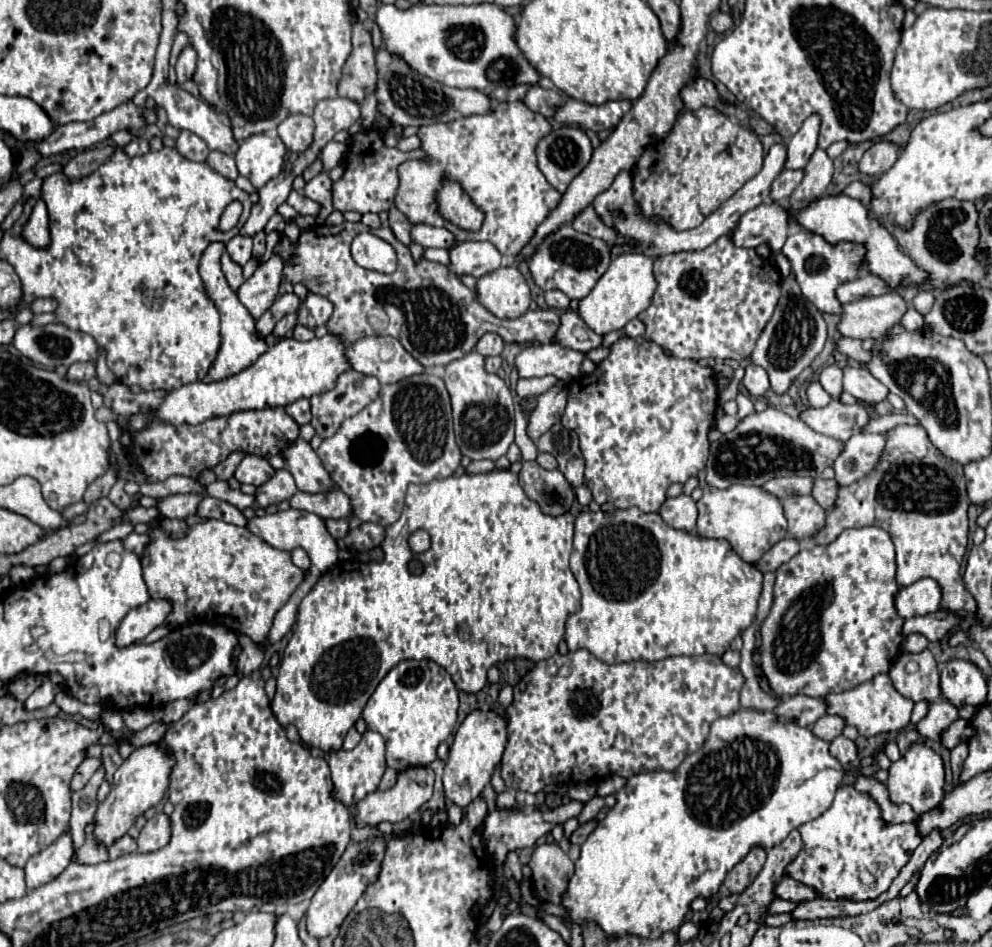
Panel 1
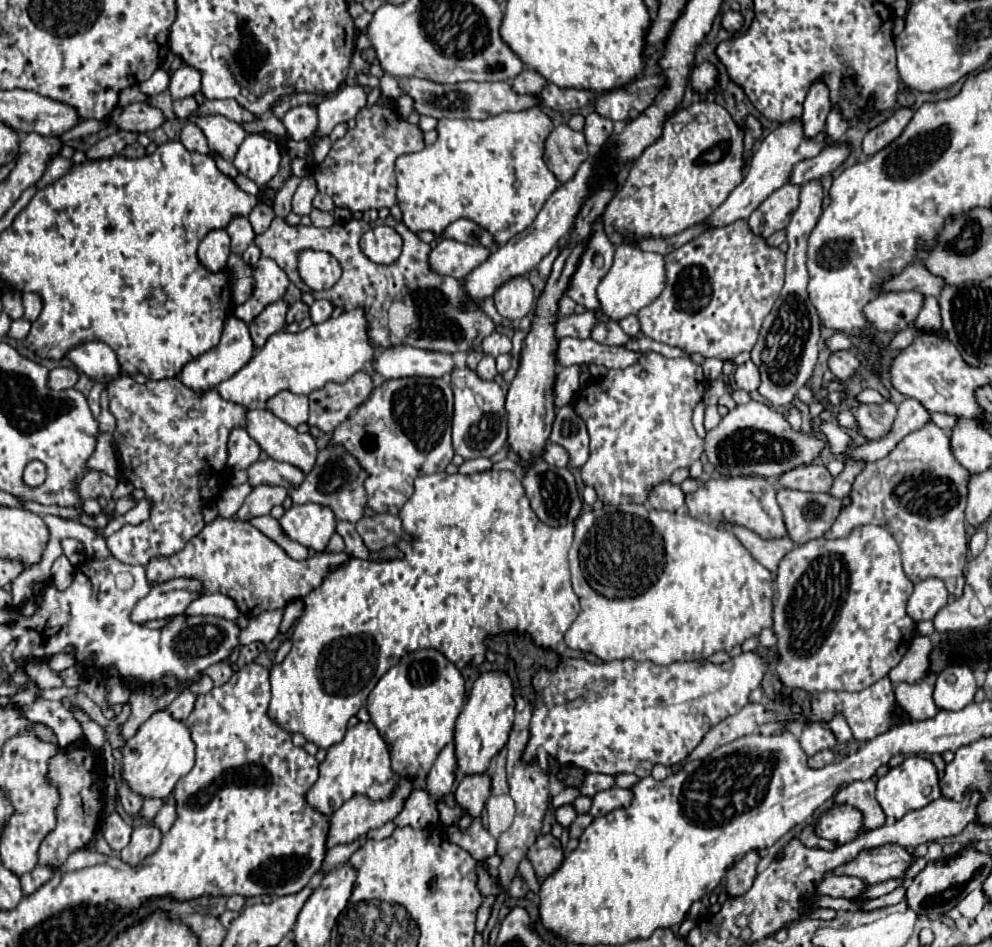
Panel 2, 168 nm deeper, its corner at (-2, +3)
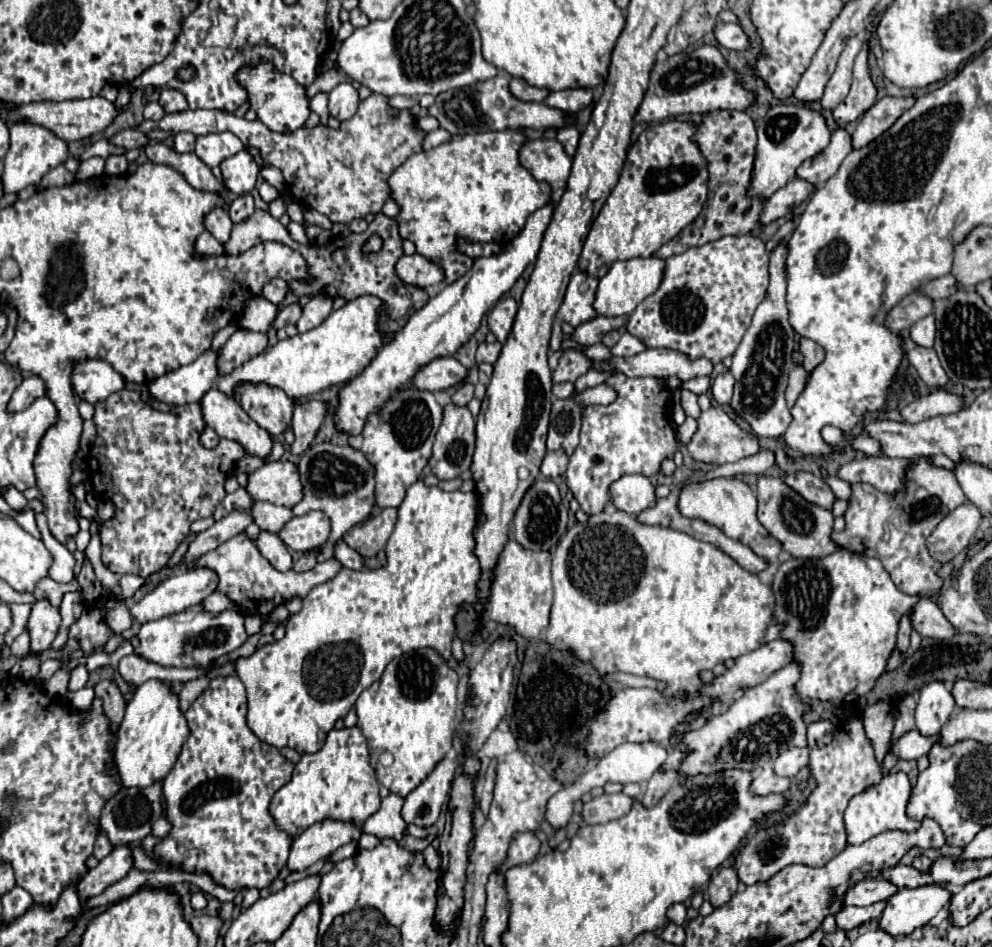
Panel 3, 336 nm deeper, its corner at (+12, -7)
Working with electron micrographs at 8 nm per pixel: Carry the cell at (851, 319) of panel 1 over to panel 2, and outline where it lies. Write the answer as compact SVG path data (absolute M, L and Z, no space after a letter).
M918 291L882 293L864 307L864 317L876 331L898 333L916 319L924 295Z

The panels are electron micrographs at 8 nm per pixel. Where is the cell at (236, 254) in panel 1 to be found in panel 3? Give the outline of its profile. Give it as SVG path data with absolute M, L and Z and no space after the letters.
M214 207L206 217L204 217L204 227L220 241L226 243L232 231L232 219L228 217L228 211L222 207Z

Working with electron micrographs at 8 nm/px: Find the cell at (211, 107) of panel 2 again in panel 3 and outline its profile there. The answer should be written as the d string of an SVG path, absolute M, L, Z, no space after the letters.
M372 93L360 101L360 107L352 119L340 121L338 129L328 125L316 125L312 129L300 127L292 133L270 131L262 121L246 121L220 109L196 109L176 115L164 115L160 121L144 121L138 125L152 141L164 141L180 131L194 135L210 135L230 131L244 147L258 147L264 161L278 167L284 175L286 187L296 203L302 207L324 213L332 223L350 223L356 217L376 215L390 199L388 179L396 167L400 167L410 155L422 151L426 131L418 129L410 109L394 109L388 97Z

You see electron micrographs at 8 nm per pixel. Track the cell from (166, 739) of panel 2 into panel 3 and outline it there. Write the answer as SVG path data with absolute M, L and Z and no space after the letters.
M162 679L144 681L128 701L124 719L118 729L114 759L122 785L148 787L154 781L162 781L174 767L186 739L188 723L180 711L178 695L172 691L172 683Z

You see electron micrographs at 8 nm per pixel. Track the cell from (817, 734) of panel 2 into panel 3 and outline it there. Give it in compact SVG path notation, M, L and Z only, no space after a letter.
M794 747L778 755L778 759L774 761L774 773L780 777L792 779L806 765L808 765L808 747L804 749Z

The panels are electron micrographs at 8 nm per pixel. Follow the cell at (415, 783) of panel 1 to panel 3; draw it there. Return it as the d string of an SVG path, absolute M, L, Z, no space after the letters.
M332 819L314 823L292 841L286 867L290 871L304 873L310 865L334 853L340 845L356 839L360 839L360 827L354 823L342 823Z

